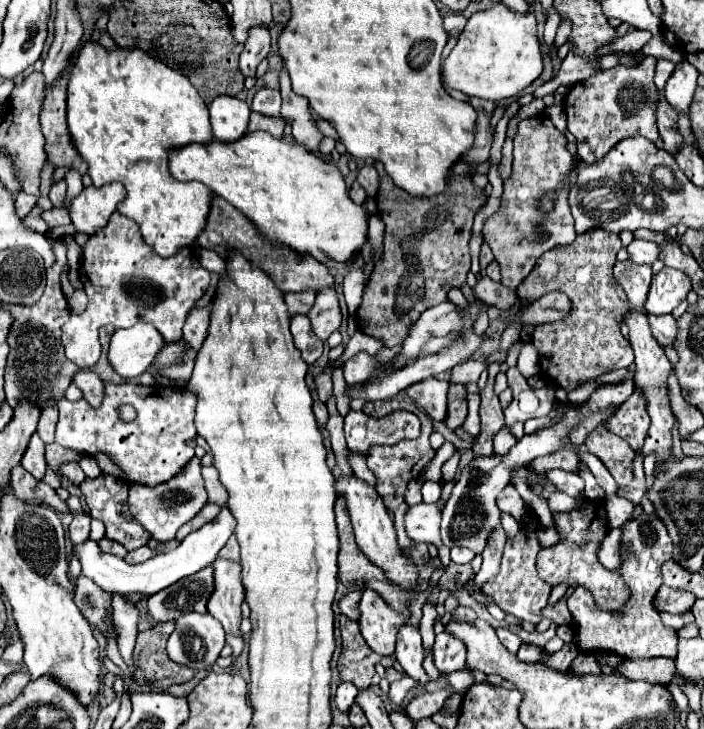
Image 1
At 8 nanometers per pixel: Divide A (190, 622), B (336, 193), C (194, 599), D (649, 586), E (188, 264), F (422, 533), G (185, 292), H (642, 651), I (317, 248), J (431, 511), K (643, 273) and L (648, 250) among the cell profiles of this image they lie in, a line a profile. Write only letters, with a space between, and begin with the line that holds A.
A
B I
C
D H
E G
F J
K
L

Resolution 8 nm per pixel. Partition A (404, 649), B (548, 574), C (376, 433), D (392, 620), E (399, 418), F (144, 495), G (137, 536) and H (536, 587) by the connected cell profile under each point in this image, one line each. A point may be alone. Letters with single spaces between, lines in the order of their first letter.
A
B
C E
D
F
G
H

